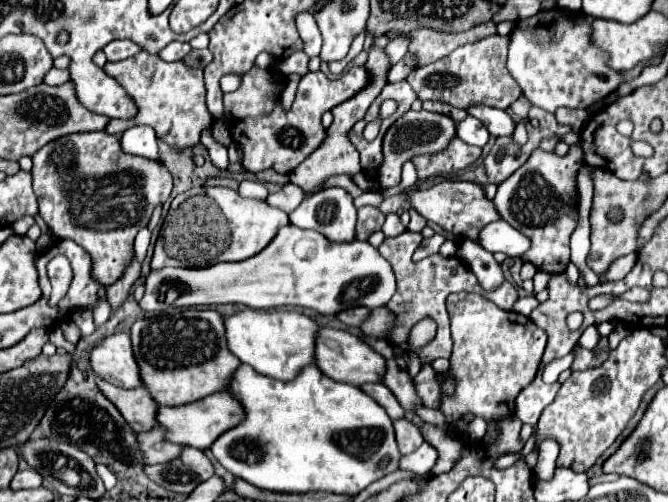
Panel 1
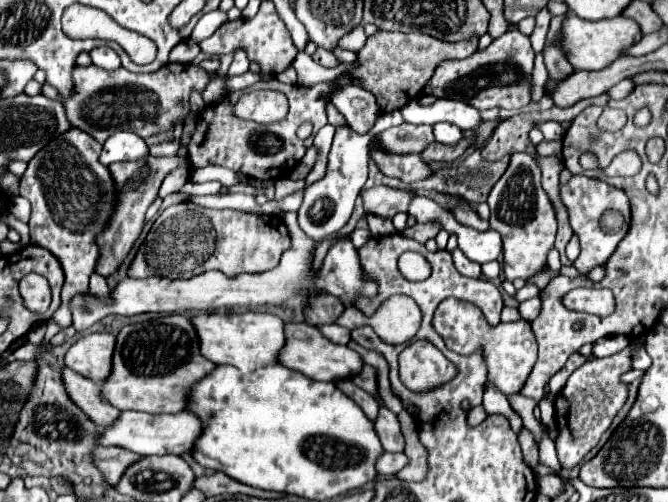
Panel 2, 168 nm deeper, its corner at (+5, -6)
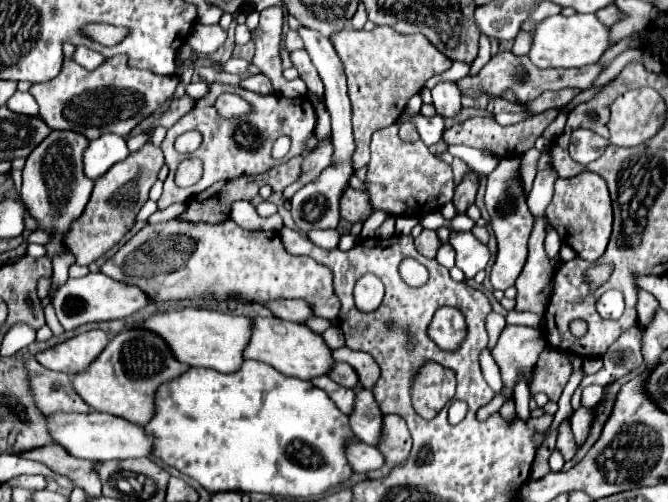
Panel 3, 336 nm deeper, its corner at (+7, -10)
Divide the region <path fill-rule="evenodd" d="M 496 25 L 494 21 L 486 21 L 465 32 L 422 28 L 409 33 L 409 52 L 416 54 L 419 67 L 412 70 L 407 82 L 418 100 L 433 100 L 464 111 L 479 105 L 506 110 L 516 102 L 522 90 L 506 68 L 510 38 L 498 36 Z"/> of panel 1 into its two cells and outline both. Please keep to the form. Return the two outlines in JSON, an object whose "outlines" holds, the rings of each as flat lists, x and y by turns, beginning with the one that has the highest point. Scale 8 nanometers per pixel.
{"outlines":[[[486,21,465,32,438,32,429,28,412,31,409,52,416,54,419,67,436,62,456,48,496,34,496,23]],[[495,34,465,44,436,62,412,70,407,82,422,102,433,100,446,104,448,108,455,107,464,111,479,105,506,110,522,94,520,86,506,68,509,43,508,35]]]}

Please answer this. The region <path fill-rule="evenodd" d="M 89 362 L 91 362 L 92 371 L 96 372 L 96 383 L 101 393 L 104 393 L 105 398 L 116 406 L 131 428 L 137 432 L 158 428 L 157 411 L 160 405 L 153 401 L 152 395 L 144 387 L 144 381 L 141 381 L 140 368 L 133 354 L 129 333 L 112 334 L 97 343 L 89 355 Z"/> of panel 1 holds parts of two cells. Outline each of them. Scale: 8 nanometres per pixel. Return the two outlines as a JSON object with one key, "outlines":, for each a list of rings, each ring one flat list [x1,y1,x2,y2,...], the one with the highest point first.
{"outlines":[[[129,333,112,334,97,343,89,362,92,371,105,382,126,389,144,387]],[[97,377,96,383,101,393,104,393,105,398,116,406,131,428,137,432,158,428,157,411,160,405,153,401,152,395,145,387,119,388,99,377]]]}

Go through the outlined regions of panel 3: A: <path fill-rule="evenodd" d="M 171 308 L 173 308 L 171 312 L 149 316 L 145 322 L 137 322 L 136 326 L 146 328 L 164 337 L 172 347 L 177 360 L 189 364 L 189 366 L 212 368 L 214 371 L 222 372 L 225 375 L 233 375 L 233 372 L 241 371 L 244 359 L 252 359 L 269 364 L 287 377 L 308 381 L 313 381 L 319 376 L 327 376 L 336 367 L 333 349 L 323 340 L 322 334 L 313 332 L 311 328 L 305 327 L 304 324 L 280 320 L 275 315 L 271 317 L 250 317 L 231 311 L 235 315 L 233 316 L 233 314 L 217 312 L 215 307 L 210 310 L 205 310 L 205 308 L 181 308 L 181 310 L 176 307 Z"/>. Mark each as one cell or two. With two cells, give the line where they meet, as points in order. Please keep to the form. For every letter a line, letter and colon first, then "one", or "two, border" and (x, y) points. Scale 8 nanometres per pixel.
A: two, border (254, 317), (251, 339), (244, 349), (244, 358)

